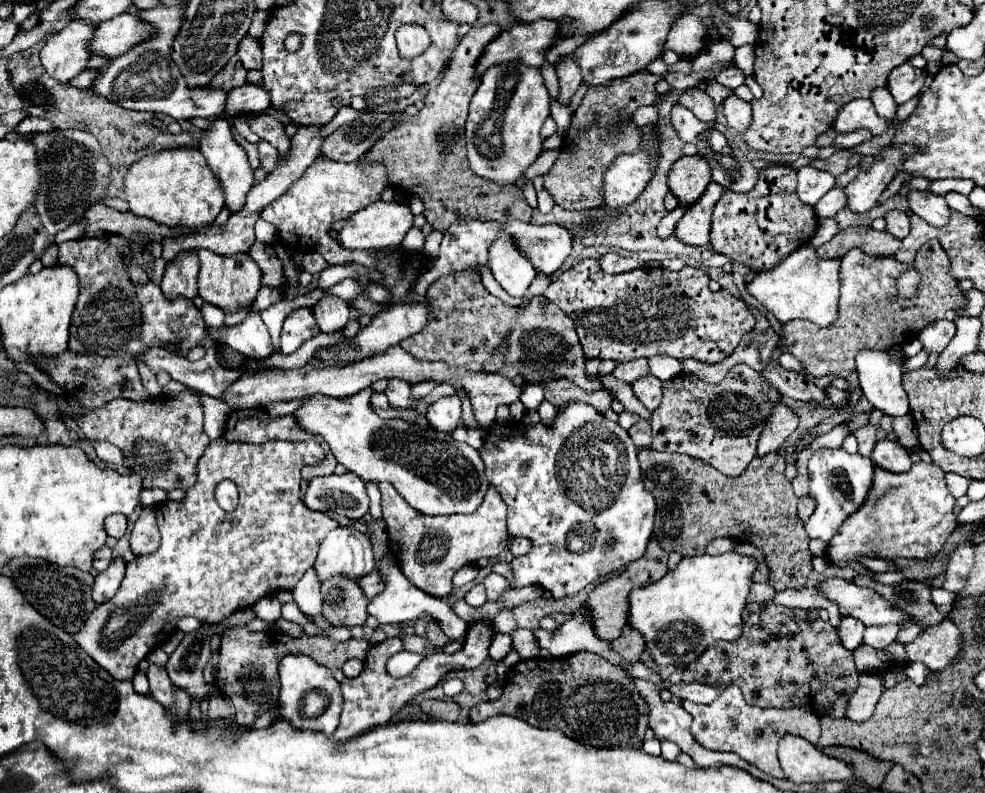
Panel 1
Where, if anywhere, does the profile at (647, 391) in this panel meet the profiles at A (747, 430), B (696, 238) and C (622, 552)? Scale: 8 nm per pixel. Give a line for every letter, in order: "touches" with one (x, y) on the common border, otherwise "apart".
A: touches (661, 397)
B: apart
C: apart

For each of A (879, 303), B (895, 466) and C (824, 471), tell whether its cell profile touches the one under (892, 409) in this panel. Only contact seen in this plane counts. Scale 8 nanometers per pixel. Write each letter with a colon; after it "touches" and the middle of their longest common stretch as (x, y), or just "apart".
A: touches (872, 348)
B: apart
C: apart

